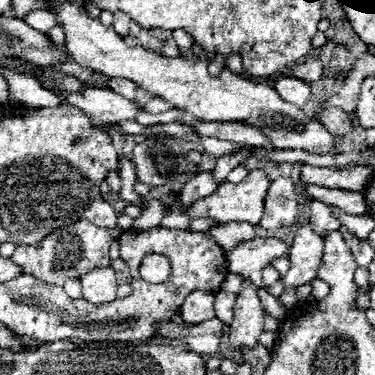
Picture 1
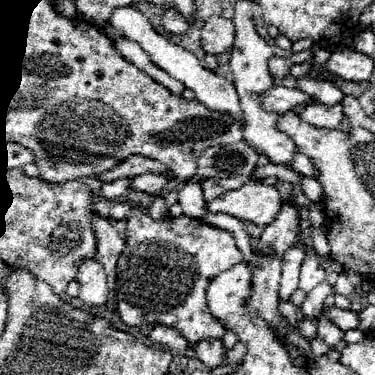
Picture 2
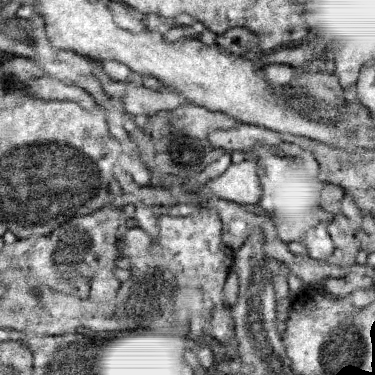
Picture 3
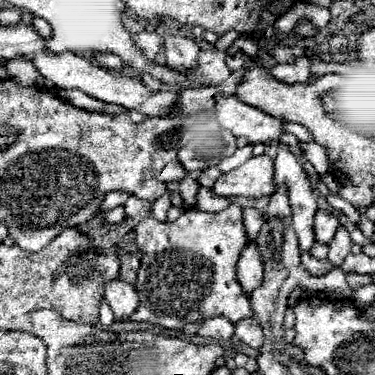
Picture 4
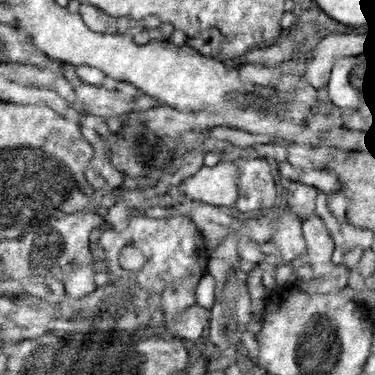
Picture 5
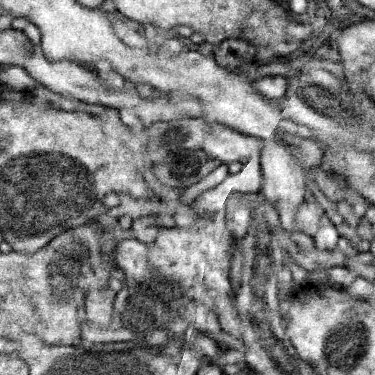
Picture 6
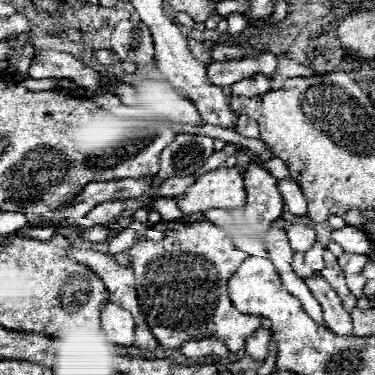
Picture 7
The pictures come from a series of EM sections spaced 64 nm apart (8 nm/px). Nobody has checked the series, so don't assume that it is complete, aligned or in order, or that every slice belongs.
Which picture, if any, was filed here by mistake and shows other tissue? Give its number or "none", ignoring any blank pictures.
none

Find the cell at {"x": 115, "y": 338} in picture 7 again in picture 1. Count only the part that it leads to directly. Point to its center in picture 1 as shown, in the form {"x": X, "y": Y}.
{"x": 100, "y": 285}

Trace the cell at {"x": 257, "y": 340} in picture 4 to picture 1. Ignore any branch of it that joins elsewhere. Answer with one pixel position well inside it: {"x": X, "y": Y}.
{"x": 205, "y": 339}

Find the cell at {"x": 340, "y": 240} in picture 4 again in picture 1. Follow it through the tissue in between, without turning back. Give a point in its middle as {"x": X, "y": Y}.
{"x": 306, "y": 254}

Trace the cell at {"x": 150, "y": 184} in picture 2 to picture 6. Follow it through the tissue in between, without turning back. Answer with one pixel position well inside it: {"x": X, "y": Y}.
{"x": 135, "y": 208}

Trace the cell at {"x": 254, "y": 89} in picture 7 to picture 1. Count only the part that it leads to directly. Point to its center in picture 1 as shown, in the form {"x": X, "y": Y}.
{"x": 292, "y": 90}

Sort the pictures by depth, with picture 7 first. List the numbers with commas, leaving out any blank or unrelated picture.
7, 2, 4, 6, 3, 5, 1

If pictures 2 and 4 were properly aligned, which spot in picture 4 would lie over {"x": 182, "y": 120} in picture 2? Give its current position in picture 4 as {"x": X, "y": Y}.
{"x": 140, "y": 143}

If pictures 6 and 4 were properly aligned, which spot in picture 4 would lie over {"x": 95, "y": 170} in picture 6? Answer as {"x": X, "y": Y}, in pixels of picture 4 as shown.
{"x": 102, "y": 167}

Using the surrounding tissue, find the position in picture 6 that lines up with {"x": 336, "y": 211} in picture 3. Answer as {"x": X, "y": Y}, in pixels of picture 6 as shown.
{"x": 340, "y": 200}

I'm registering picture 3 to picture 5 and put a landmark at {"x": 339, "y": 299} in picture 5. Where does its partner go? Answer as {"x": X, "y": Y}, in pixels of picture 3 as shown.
{"x": 364, "y": 299}

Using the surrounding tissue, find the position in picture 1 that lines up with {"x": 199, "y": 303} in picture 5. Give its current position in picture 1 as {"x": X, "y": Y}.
{"x": 217, "y": 318}

